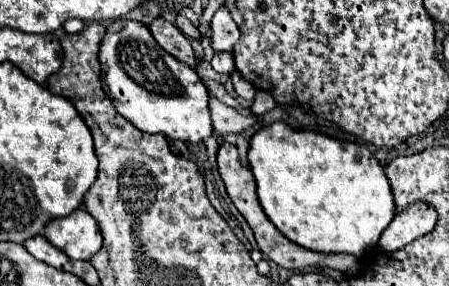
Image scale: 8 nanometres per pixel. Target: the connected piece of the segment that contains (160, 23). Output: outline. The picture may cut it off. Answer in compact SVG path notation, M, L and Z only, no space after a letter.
M156 17L148 27L150 27L154 39L158 41L158 45L164 51L172 53L182 63L192 61L188 65L190 67L196 67L196 59L194 59L194 51L190 47L190 41L188 41L188 37L176 25L172 25L170 21L166 21L164 17Z

